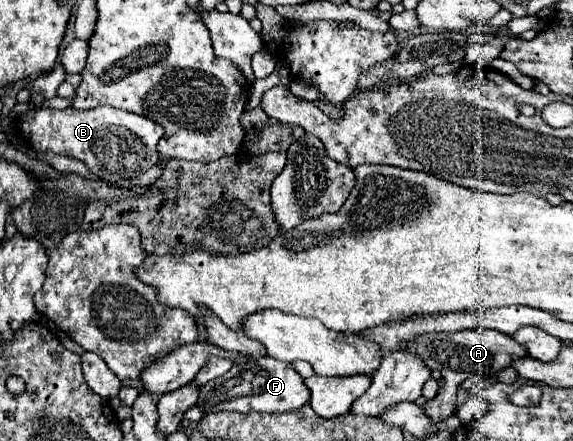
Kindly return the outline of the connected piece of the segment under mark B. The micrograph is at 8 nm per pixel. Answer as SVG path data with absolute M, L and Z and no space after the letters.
M33 107L17 121L21 135L37 151L51 151L81 159L95 175L107 181L137 177L159 161L157 141L163 137L163 127L149 121L147 117L123 109L95 107L89 111L81 111L75 107L67 107L59 111L47 107Z

